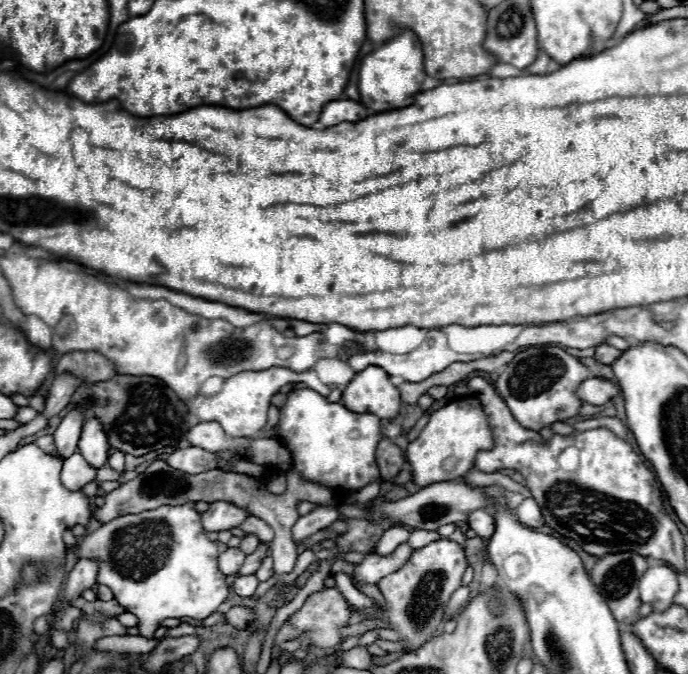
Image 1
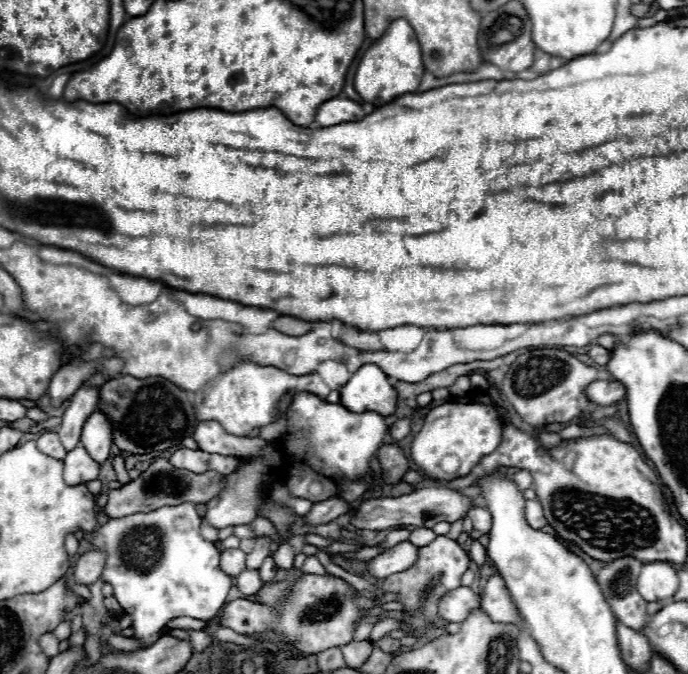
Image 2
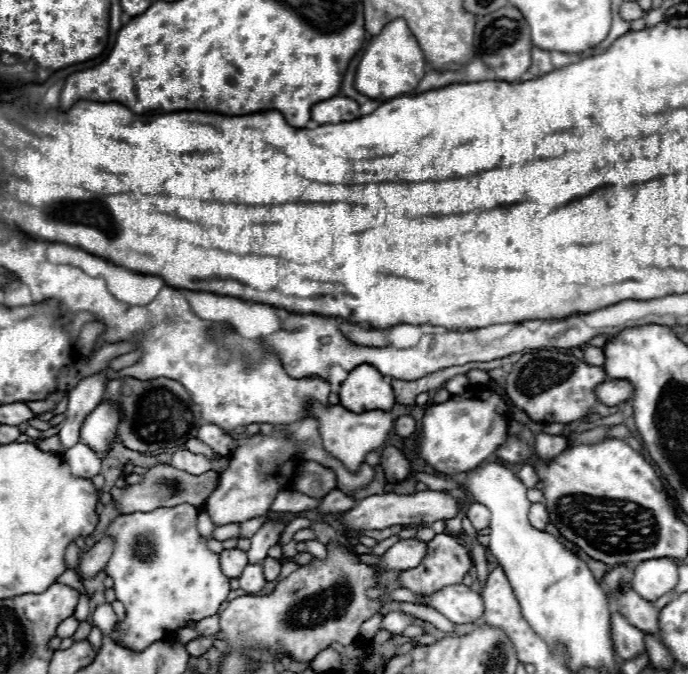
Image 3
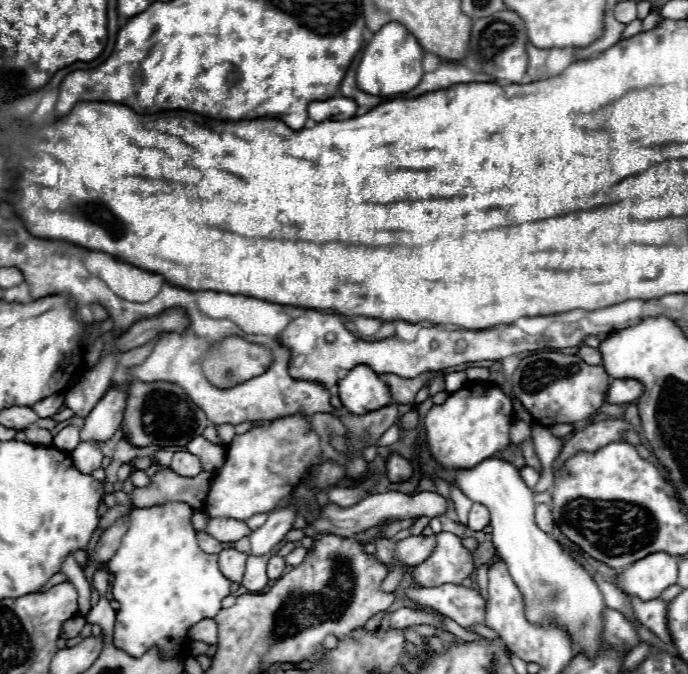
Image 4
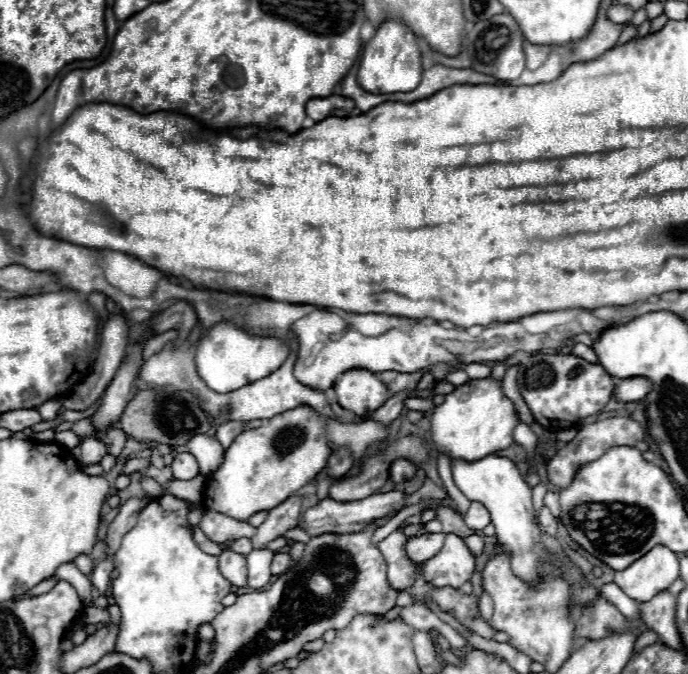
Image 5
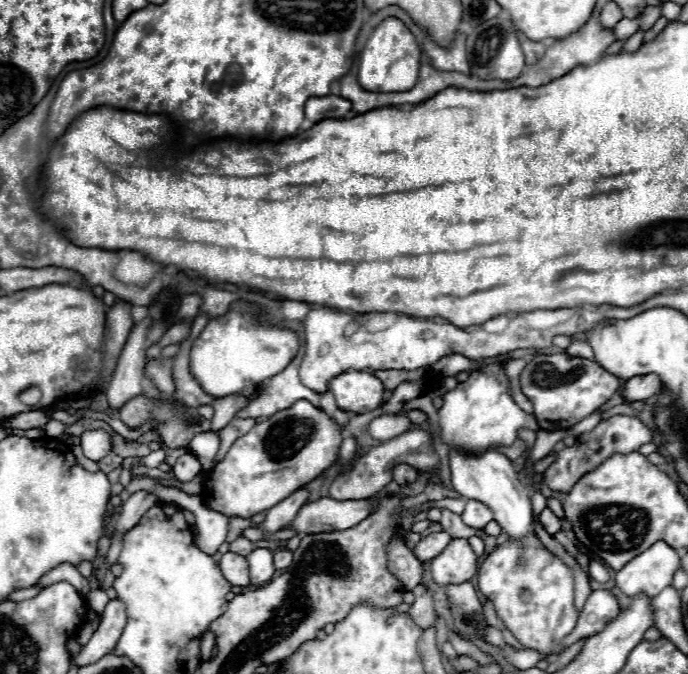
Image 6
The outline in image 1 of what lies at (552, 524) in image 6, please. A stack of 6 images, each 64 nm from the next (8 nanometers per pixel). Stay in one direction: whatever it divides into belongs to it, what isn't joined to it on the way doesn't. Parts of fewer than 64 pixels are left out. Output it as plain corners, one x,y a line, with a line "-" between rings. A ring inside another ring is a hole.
524,498
516,512
518,512
520,522
524,522
526,526
530,526
530,528
540,528
540,526
544,526
544,518
542,518
540,506
536,504
534,498

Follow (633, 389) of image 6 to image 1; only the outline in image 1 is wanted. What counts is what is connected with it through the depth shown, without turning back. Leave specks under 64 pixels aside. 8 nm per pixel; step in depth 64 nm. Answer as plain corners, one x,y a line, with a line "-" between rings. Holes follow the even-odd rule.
588,378
586,382
580,384
580,388
578,388
576,394
586,404
602,406
602,404
608,404
618,394
618,388
610,380
604,380
604,378

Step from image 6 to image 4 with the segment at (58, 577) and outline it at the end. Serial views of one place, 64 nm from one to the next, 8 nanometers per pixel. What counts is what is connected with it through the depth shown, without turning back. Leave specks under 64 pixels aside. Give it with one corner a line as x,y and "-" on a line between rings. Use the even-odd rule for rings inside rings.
68,556
68,558
64,560
64,564
60,566
60,572
66,574
66,576
68,576
68,582
78,590
80,614
82,614
82,616
88,614
88,610
92,608
92,606
90,606
90,592
92,592
92,588
90,588
90,582
88,582
86,576
84,576
84,570
76,564
74,556

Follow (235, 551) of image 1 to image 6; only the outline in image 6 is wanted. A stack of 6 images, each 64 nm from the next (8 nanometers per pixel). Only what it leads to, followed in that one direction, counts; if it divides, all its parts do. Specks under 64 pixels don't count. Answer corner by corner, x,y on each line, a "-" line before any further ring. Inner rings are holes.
226,552
220,558
220,570
222,576
232,584
232,586
248,586
250,584
250,568
248,560
240,554

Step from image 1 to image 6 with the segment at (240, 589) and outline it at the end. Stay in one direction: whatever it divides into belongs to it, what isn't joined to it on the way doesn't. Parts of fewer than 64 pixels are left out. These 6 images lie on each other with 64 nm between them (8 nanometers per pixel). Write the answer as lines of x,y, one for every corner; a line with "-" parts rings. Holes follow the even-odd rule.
256,548
252,554
248,554
248,566
250,566
250,582
252,584
266,584
274,576
274,552
268,548

